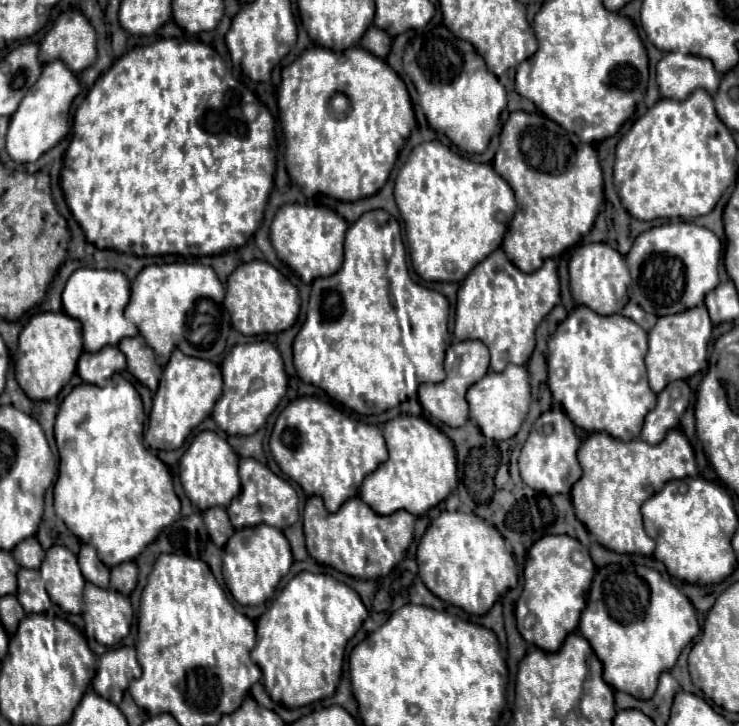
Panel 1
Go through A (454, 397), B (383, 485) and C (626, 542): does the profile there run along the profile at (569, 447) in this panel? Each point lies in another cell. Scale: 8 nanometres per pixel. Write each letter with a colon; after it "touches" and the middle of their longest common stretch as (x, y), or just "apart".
A: apart
B: apart
C: touches (580, 466)

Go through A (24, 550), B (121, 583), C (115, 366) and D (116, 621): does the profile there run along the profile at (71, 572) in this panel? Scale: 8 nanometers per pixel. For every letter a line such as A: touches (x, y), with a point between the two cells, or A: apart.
A: touches (43, 557)
B: apart
C: apart
D: touches (82, 598)

